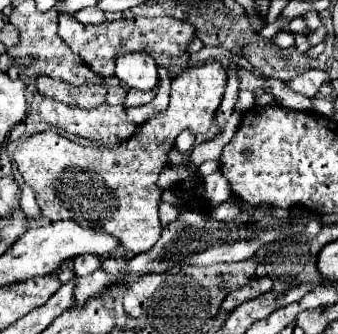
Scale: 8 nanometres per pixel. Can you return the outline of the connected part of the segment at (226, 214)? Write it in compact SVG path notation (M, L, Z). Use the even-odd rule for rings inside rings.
M232 199L221 203L211 211L211 216L217 221L233 221L241 212L240 208Z

